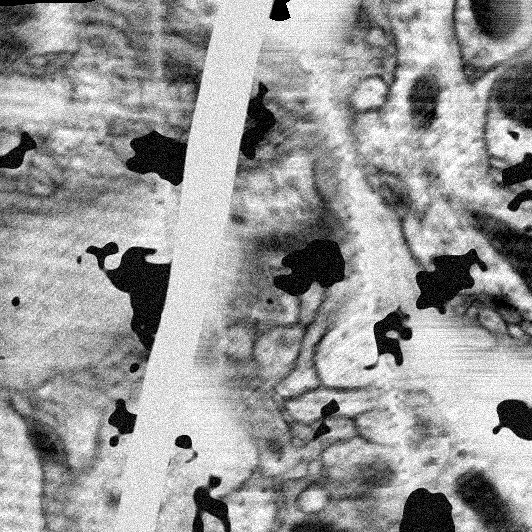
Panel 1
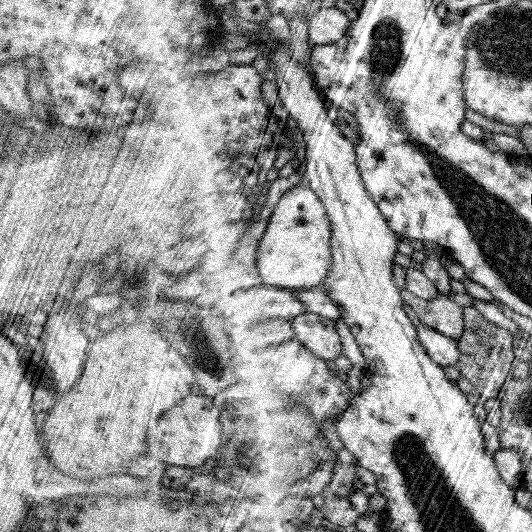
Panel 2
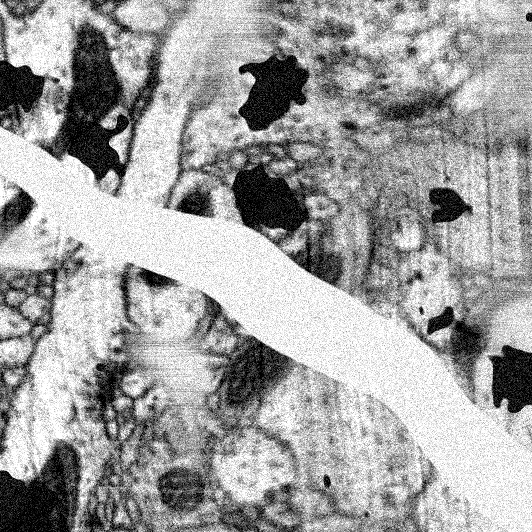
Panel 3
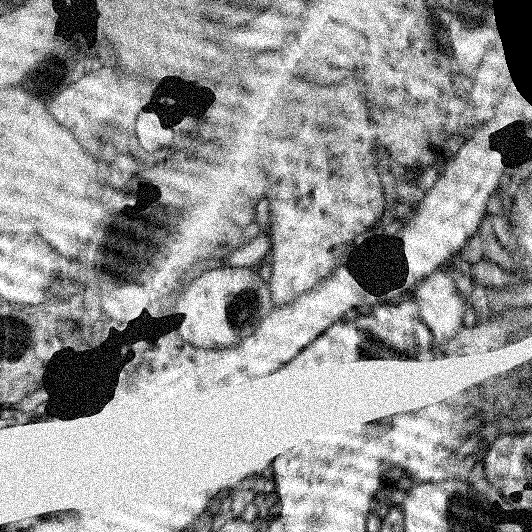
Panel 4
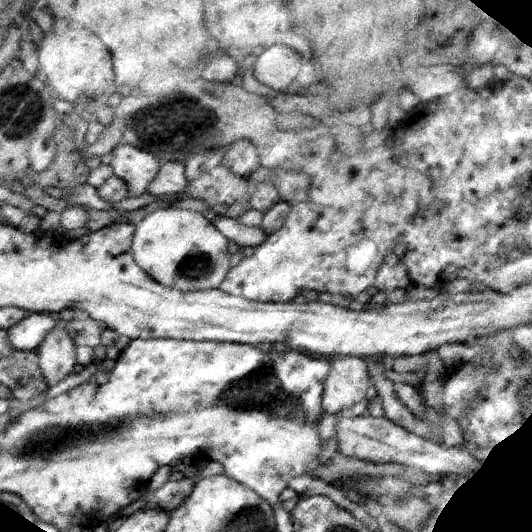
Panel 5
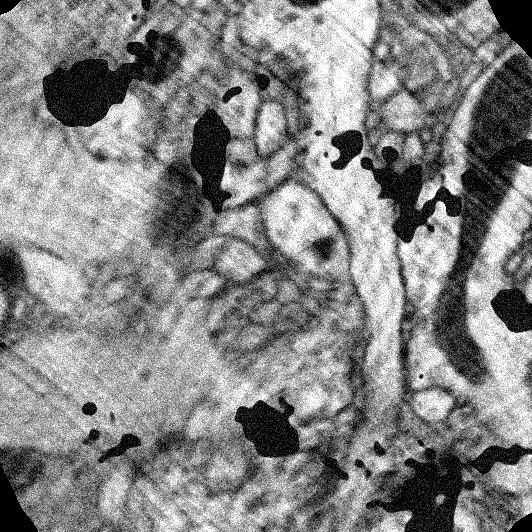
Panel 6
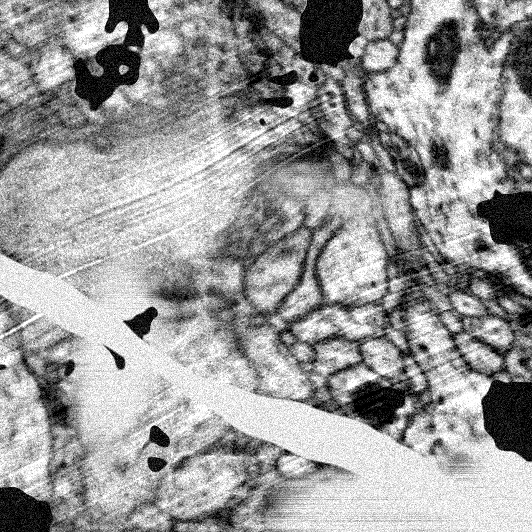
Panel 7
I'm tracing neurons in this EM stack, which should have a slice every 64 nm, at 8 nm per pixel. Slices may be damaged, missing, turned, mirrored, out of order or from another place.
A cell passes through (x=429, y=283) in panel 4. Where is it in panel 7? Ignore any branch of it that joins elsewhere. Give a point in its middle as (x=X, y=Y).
(x=381, y=55)

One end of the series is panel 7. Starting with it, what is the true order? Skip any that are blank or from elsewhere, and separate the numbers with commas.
7, 1, 2, 6, 3, 5, 4

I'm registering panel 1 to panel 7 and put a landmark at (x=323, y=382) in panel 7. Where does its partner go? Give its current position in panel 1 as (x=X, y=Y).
(x=315, y=459)

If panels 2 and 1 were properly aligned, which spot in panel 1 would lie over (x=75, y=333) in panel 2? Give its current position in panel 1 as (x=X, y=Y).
(x=88, y=405)

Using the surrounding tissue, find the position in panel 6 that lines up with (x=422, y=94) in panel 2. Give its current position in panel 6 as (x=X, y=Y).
(x=485, y=313)

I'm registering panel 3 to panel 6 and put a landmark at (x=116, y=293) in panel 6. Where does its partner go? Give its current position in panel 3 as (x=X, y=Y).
(x=395, y=257)

